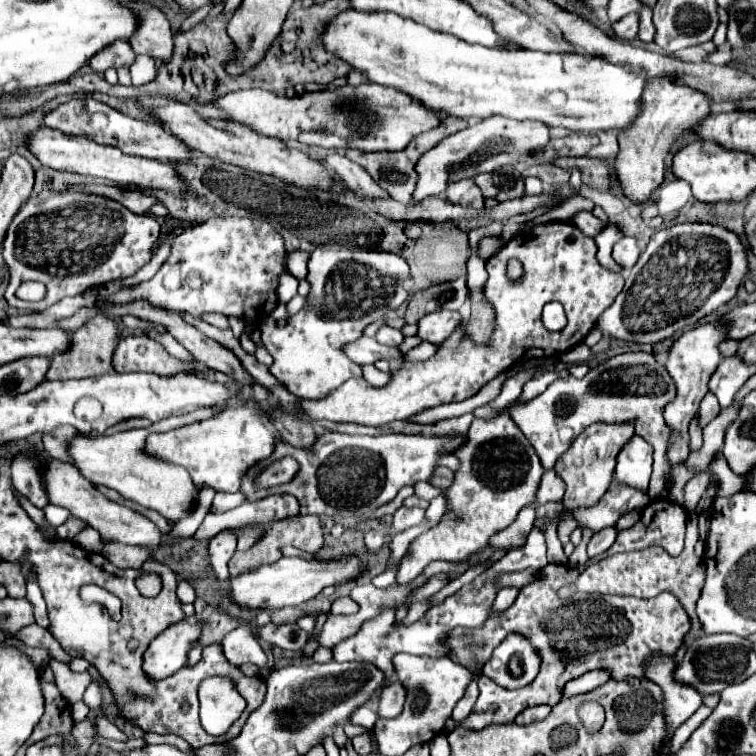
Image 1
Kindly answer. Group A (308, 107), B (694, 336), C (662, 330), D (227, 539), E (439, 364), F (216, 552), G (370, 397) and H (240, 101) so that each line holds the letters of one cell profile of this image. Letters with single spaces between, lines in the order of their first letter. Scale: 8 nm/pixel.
A H
B
C
D F
E G

